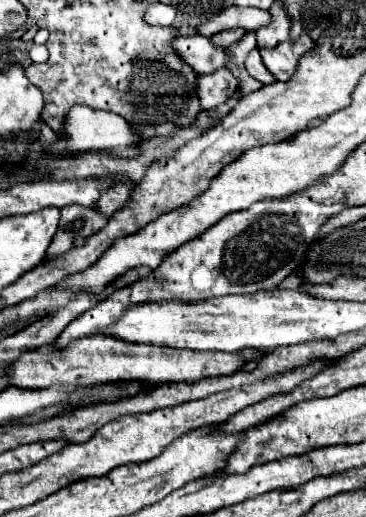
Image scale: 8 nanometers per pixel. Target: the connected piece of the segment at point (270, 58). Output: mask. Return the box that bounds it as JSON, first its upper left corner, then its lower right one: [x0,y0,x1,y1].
[260,34,314,80]

